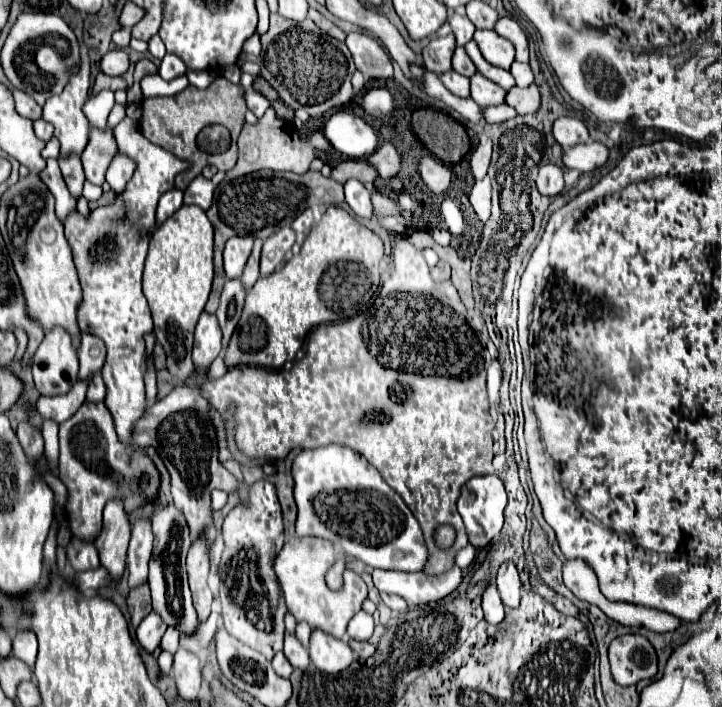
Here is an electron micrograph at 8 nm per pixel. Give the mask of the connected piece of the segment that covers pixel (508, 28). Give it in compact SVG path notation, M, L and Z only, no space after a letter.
M500 18L496 22L494 30L496 30L496 34L500 34L502 38L506 38L514 44L518 62L528 62L528 40L526 40L526 34L520 30L520 26L514 18Z

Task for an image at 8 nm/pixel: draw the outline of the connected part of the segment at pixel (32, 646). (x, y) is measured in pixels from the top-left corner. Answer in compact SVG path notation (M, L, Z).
M20 632L16 634L12 642L12 656L26 662L28 666L34 666L36 662L36 636L34 632Z

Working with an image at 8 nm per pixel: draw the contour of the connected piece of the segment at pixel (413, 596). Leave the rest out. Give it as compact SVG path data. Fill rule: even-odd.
M452 568L444 574L404 574L394 570L374 570L374 584L380 592L402 596L408 606L428 604L446 598L462 582L462 570Z

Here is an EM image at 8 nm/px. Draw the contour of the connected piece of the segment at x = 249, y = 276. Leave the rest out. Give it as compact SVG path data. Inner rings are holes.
M256 240L256 242L254 242L254 250L252 250L252 256L248 258L248 264L246 264L246 268L244 268L244 274L242 274L242 278L240 278L246 290L248 290L248 288L252 288L252 286L256 284L256 280L260 278L260 272L258 272L260 246L262 246L262 242L260 242L260 240Z

